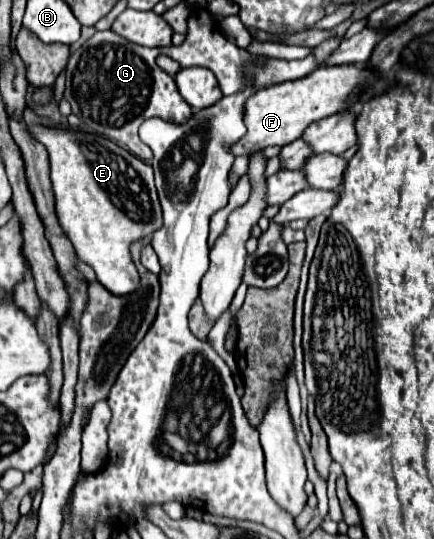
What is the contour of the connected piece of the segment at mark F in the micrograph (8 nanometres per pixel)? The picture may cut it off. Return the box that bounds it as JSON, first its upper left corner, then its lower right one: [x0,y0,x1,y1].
[231,65,367,157]

